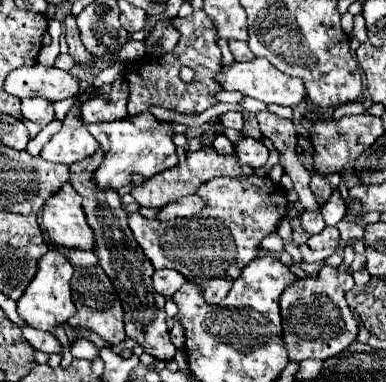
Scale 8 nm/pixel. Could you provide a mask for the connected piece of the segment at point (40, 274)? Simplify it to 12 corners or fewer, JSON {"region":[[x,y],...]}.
{"region":[[47,252],[17,302],[29,326],[55,332],[73,314],[73,266]]}

